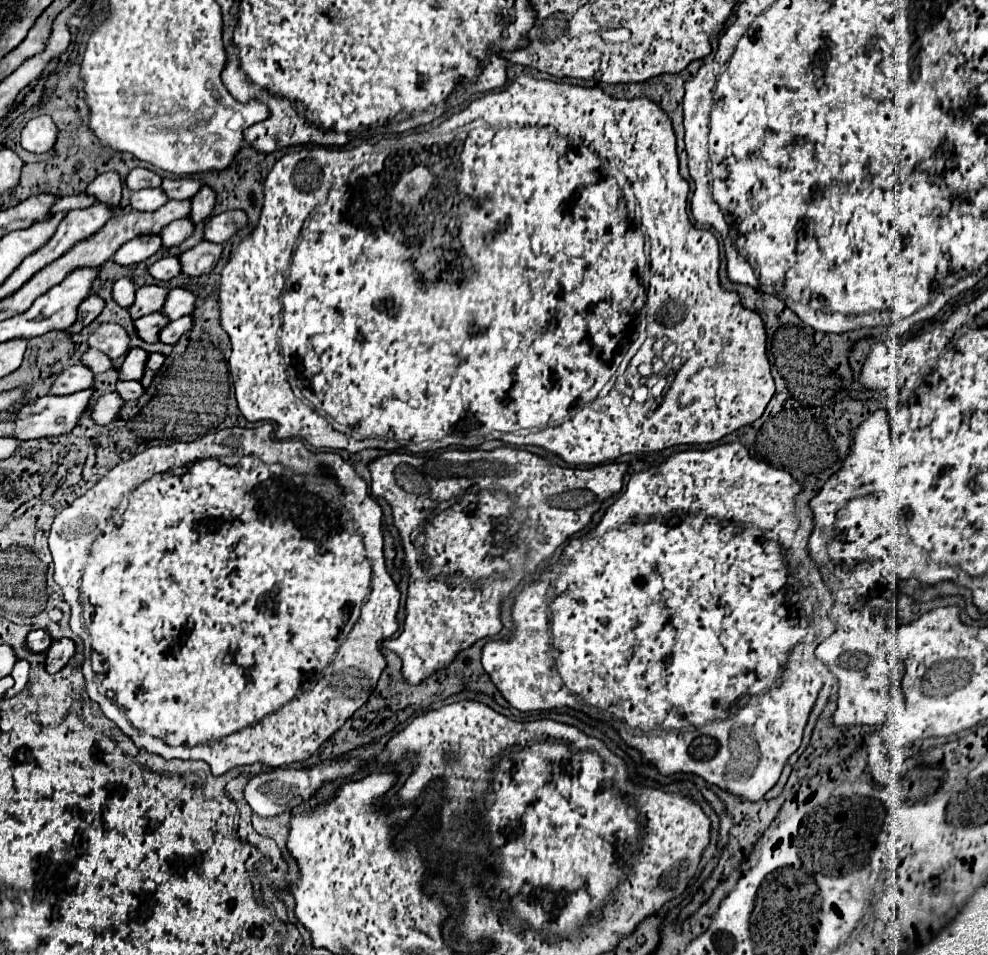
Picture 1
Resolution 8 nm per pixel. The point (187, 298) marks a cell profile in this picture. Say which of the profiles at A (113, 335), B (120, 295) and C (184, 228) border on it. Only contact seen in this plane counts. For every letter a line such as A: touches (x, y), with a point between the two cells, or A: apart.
A: apart
B: apart
C: apart

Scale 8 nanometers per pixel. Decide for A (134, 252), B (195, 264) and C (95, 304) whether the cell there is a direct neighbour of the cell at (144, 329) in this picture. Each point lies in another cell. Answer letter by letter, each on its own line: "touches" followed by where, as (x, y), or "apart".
A: apart
B: apart
C: apart

